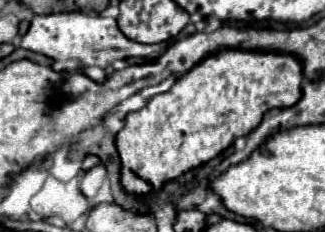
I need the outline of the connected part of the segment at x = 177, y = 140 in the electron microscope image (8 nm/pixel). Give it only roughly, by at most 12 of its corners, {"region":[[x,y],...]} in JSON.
{"region":[[225,49],[125,117],[121,187],[161,191],[301,97],[293,55]]}

